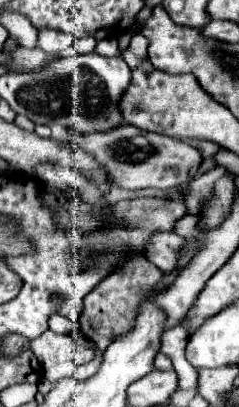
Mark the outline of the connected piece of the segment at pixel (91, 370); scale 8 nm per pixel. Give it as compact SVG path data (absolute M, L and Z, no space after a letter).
M96 353L96 355L94 355L94 359L92 359L90 363L76 367L74 377L76 377L76 379L86 379L86 377L92 377L92 375L98 371L98 367L100 367L100 359L102 359L102 355L100 355L100 353Z

